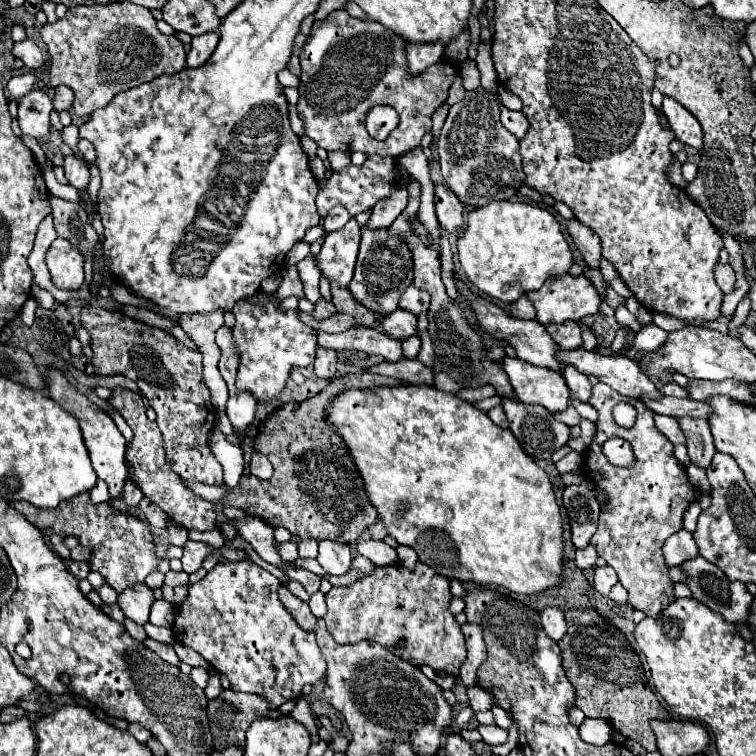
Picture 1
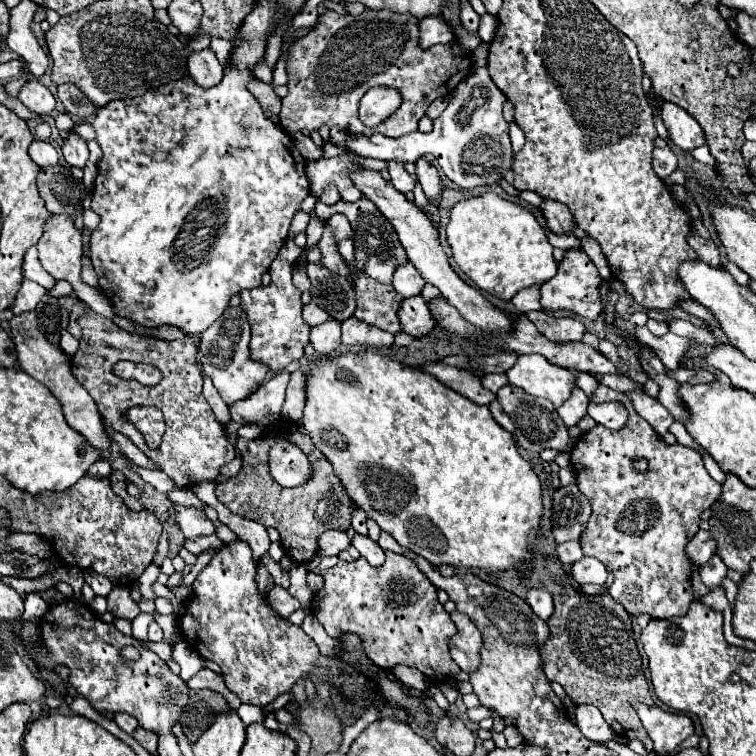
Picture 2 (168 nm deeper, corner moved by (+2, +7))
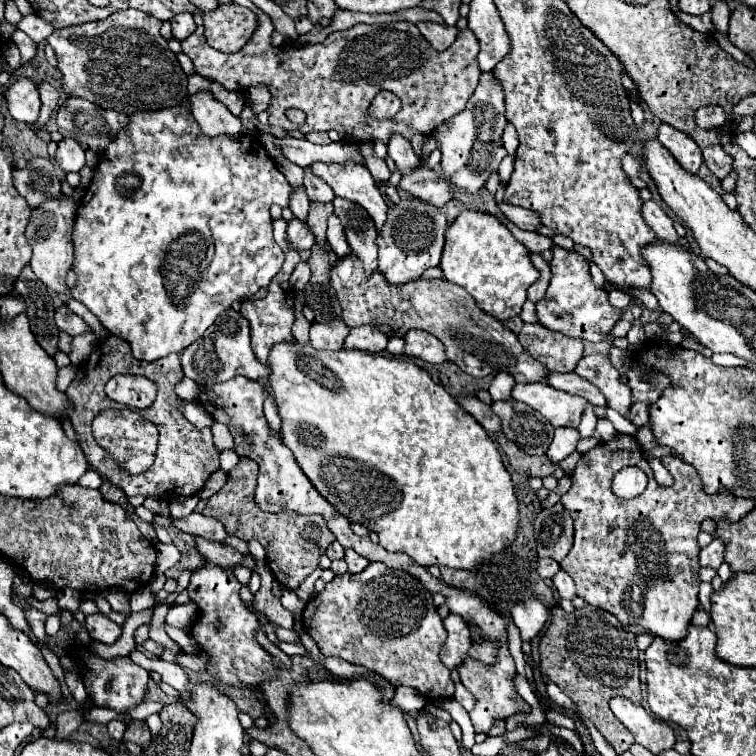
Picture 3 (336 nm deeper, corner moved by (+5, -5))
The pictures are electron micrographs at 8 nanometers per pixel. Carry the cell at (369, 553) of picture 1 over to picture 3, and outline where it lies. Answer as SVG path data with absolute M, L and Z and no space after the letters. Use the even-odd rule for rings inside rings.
M345 550L345 562L347 562L347 566L349 566L349 572L351 574L359 574L359 572L363 572L367 566L369 566L369 560L367 558L363 558L363 556L359 556L355 550Z

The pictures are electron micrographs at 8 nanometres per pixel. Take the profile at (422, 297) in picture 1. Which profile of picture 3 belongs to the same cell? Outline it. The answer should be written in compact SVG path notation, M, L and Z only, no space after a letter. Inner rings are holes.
M403 196L403 200L395 206L391 206L389 210L389 216L387 216L387 222L377 238L377 244L379 244L379 270L381 274L385 276L385 280L391 284L391 286L397 286L401 288L401 284L407 284L407 282L413 282L413 280L419 280L421 274L431 268L431 266L439 266L439 260L441 260L441 252L443 252L443 236L445 236L445 230L447 230L447 220L445 220L445 214L441 208L435 208L419 198L411 198L411 196Z

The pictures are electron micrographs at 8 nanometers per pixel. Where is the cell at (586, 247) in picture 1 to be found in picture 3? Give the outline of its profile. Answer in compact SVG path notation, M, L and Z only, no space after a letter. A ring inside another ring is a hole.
M499 204L501 212L521 230L529 230L529 232L537 232L543 224L539 220L539 216L535 216L535 212L521 208L521 206L511 206L511 204Z

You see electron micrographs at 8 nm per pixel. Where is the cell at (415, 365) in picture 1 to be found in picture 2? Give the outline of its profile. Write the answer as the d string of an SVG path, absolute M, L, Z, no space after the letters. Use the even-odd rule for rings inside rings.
M428 364L428 366L424 366L424 370L434 374L442 384L450 386L452 390L456 390L458 394L470 398L476 404L488 406L490 402L496 400L496 394L486 390L482 386L480 378L470 374L470 372L466 372L466 370L458 370L454 366L446 366L446 364Z

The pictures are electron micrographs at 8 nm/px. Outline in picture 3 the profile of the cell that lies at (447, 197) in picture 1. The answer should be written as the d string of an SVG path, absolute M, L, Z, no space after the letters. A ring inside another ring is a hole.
M393 134L391 140L389 140L389 156L395 160L397 168L401 170L401 174L407 174L407 172L413 172L415 168L421 166L421 158L415 154L415 150L411 148L411 142L405 140L403 136L399 134Z

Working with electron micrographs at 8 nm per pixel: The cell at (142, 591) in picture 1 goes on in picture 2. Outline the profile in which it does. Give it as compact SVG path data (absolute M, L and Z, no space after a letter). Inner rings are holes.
M114 586L112 592L106 596L106 602L108 602L108 612L114 614L116 618L134 620L140 614L140 606L132 602L128 588L124 586Z

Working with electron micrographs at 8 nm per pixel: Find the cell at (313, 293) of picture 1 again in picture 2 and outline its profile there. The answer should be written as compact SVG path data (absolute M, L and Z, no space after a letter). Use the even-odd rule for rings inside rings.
M312 210L312 212L310 212L310 222L308 222L308 228L306 228L306 234L308 234L308 246L318 244L320 236L322 236L322 228L324 228L322 220L320 220L320 218L316 216L316 212Z

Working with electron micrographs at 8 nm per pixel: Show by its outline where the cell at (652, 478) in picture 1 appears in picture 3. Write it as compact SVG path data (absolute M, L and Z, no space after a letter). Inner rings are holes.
M619 434L609 444L603 442L581 456L571 474L573 486L561 498L563 506L571 512L571 518L575 522L575 544L571 552L563 558L561 568L573 576L579 596L583 596L591 606L615 614L623 628L627 628L629 632L649 632L665 640L683 640L691 616L699 606L699 524L705 518L713 518L717 522L723 516L727 516L729 520L739 520L755 508L755 500L735 498L731 494L705 494L703 486L699 484L699 472L695 472L695 468L683 464L683 460L675 456L663 457L662 463L673 474L673 486L669 488L657 484L653 470L649 468L649 462L643 454L643 448L631 434ZM625 466L637 466L649 476L647 490L631 500L619 498L611 490L613 476Z

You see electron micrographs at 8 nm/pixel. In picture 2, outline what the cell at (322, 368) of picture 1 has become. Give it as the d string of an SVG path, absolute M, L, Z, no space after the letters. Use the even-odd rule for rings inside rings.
M328 320L312 328L310 342L320 356L328 356L340 348L340 322Z

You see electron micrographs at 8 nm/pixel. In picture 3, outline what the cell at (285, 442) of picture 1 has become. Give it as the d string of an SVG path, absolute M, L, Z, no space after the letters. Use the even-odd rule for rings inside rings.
M239 458L239 464L229 472L227 484L209 498L203 514L221 520L229 534L249 542L259 540L267 550L267 564L275 578L289 590L297 586L319 566L319 558L325 548L335 540L327 528L323 516L299 516L297 512L279 512L267 516L255 504L255 484L257 484L257 464L251 458Z

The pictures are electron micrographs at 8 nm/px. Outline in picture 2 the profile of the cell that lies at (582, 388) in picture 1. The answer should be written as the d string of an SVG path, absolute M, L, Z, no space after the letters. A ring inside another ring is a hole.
M574 388L570 400L566 400L566 404L562 404L562 408L558 408L558 416L562 418L566 428L576 426L584 416L586 416L586 408L588 408L588 398L586 394L582 394L580 388Z

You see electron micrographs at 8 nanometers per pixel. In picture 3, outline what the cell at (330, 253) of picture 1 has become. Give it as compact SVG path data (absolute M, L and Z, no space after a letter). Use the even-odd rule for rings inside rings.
M333 214L329 216L329 222L327 222L327 240L331 244L331 248L335 250L337 256L349 256L351 248L345 240L345 232L343 232L343 226L339 222L339 218Z

